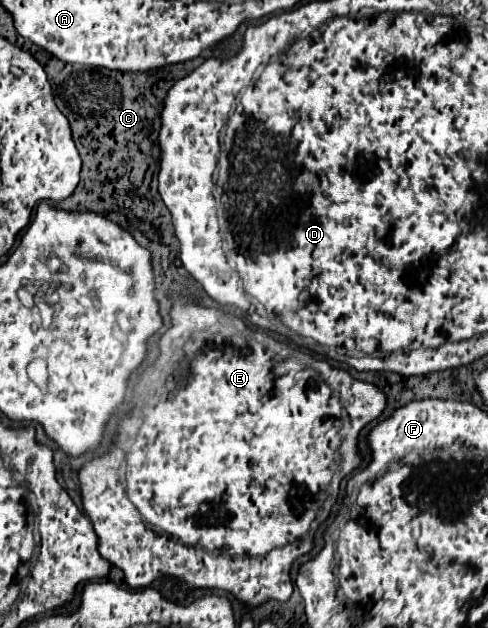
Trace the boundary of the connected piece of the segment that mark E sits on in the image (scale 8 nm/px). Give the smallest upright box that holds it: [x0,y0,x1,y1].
[80,295,386,605]

